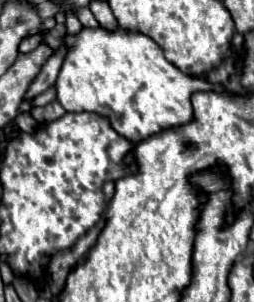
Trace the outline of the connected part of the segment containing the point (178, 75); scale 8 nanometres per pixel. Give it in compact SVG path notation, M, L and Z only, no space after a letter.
M83 27L81 33L65 37L63 41L69 45L69 53L55 83L57 101L69 113L93 111L109 117L111 127L133 143L157 135L159 131L191 123L193 93L229 91L227 85L209 83L179 71L165 59L163 49L141 33Z

